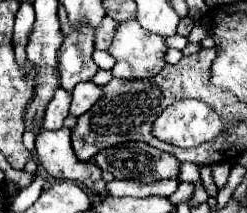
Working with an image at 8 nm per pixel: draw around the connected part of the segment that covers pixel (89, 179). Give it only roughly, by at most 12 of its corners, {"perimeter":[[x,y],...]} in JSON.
{"perimeter":[[71,130],[35,138],[41,166],[53,178],[83,182],[105,196],[101,168],[77,160]]}

